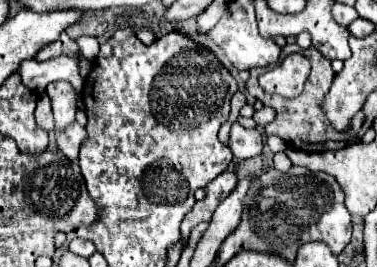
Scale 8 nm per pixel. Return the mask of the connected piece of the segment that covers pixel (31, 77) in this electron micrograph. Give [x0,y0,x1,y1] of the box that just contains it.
[18,55,84,93]

